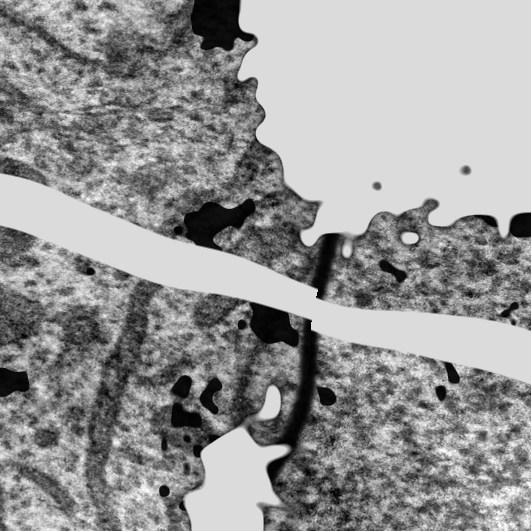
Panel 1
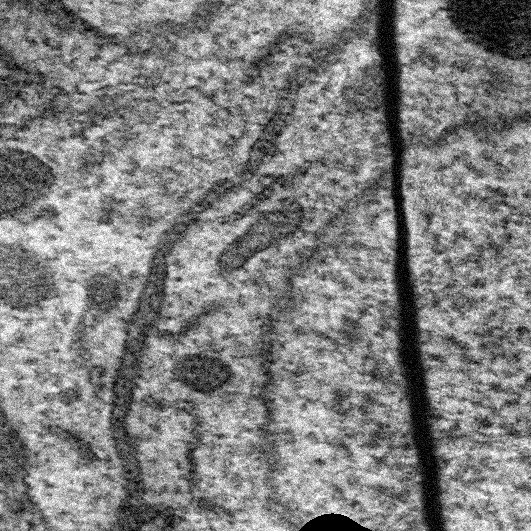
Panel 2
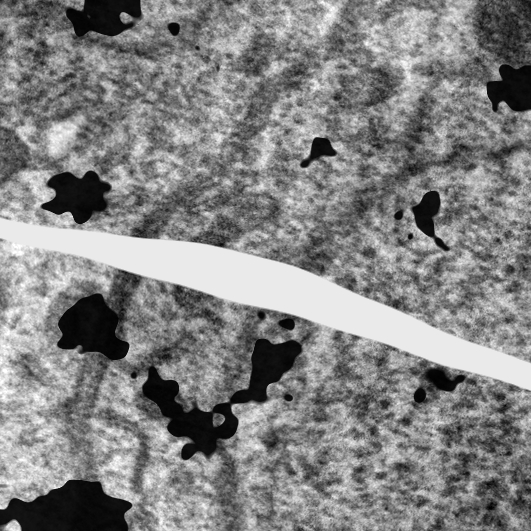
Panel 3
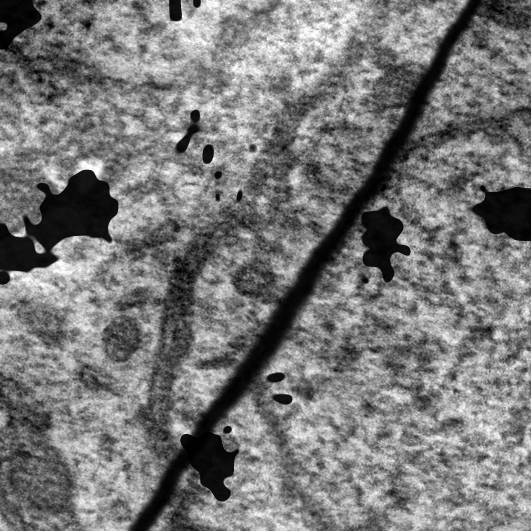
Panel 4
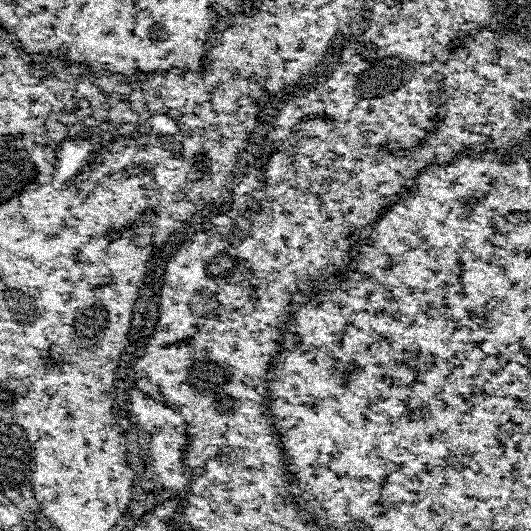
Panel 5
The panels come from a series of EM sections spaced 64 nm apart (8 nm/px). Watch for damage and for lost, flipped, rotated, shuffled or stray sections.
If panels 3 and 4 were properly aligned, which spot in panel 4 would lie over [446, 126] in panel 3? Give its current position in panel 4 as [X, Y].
[440, 95]

